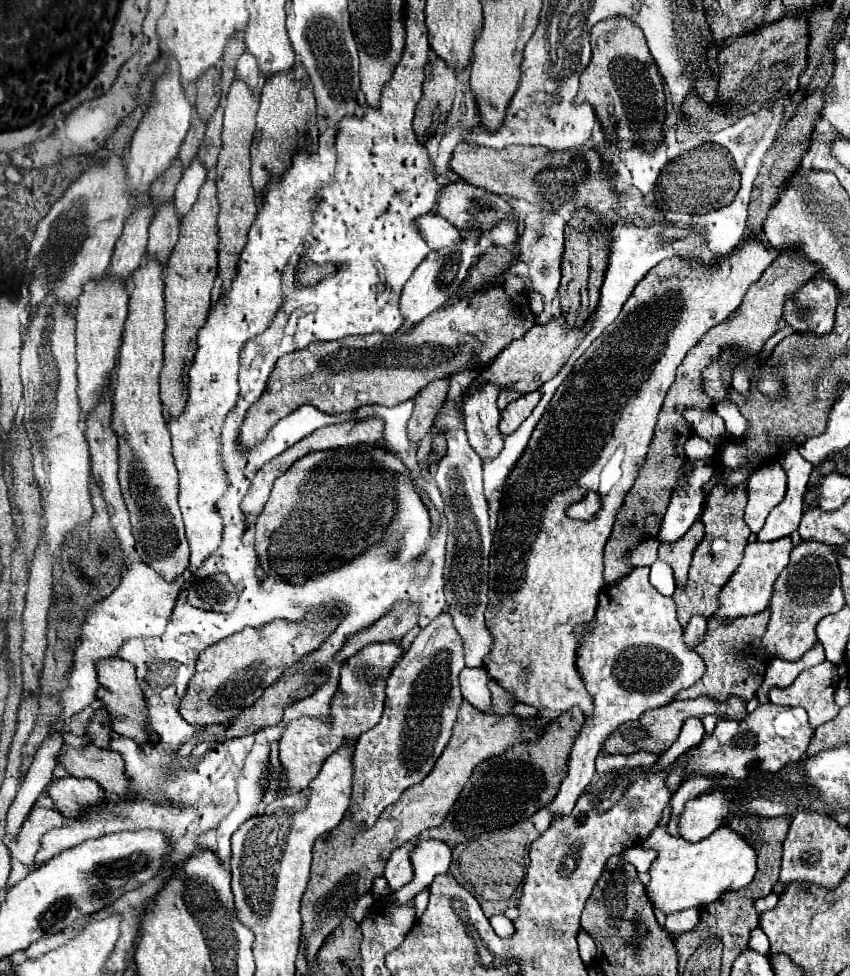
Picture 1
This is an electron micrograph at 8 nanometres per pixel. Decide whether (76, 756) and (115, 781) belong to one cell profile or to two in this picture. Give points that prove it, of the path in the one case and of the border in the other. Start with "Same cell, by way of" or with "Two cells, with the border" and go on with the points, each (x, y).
Same cell, by way of (98, 770)

